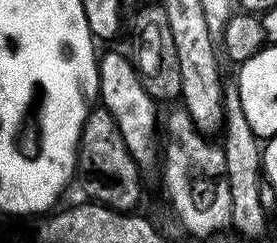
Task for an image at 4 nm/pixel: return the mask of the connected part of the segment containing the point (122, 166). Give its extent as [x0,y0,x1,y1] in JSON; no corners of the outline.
[75,107,142,213]

